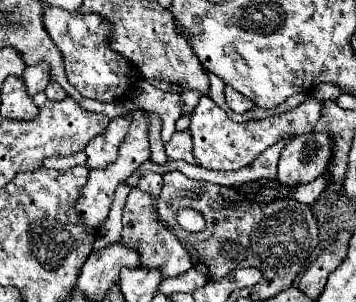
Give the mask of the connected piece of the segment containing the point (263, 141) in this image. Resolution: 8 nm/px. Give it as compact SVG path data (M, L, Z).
M203 95L191 113L191 125L189 125L189 133L193 137L193 155L199 161L199 165L205 169L237 171L245 165L251 165L267 147L277 143L281 137L311 133L319 117L321 117L321 103L315 97L309 97L305 103L301 103L291 111L271 115L259 121L235 123L225 115L221 107L215 105L215 101L211 101L211 97Z

